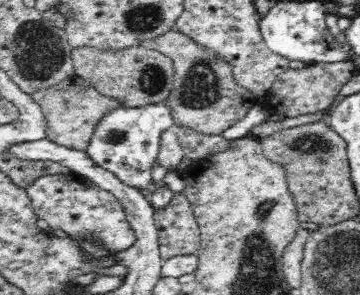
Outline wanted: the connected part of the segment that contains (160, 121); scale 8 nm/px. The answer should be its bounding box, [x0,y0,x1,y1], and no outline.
[84,102,185,195]

